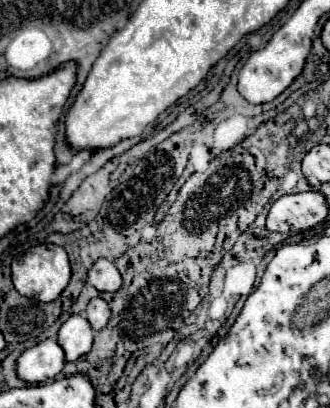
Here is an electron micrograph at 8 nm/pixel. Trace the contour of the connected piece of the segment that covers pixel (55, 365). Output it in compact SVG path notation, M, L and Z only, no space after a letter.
M47 339L19 355L17 377L29 385L39 385L55 379L61 373L63 365L63 349L53 339Z

